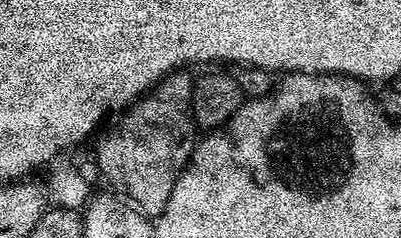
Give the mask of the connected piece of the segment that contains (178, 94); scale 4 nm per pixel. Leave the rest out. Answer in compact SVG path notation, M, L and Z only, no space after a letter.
M174 72L165 75L150 93L138 98L131 108L118 113L117 123L114 126L106 125L96 139L98 142L95 165L100 177L106 178L118 190L114 191L128 205L137 207L146 216L156 216L163 212L163 208L167 208L171 188L175 188L175 180L181 175L193 154L195 145L195 137L193 138L195 123L191 113L193 80L194 75L189 72Z

